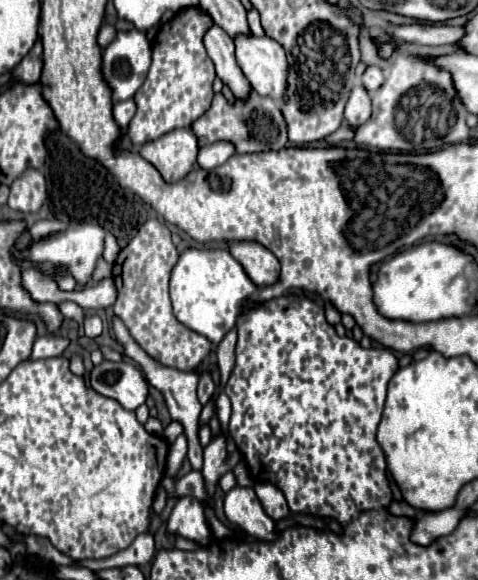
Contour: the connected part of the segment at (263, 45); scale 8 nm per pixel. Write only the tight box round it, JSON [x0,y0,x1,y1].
[237,36,287,100]

